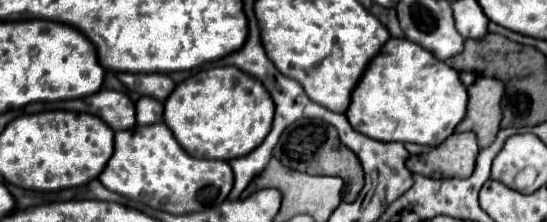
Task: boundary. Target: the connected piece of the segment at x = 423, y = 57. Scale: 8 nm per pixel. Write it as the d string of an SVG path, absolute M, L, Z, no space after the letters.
M390 37L370 59L364 75L356 83L346 117L356 131L376 141L436 147L436 143L442 143L454 133L456 123L464 117L464 99L468 99L466 87L452 67L406 37Z

